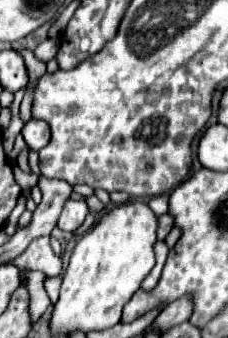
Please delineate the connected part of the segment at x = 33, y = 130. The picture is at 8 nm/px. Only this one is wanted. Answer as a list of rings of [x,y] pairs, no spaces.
[[[31,118],[29,122],[25,122],[25,126],[21,130],[21,136],[31,150],[41,150],[43,146],[47,146],[51,134],[49,134],[49,126],[43,120]]]

